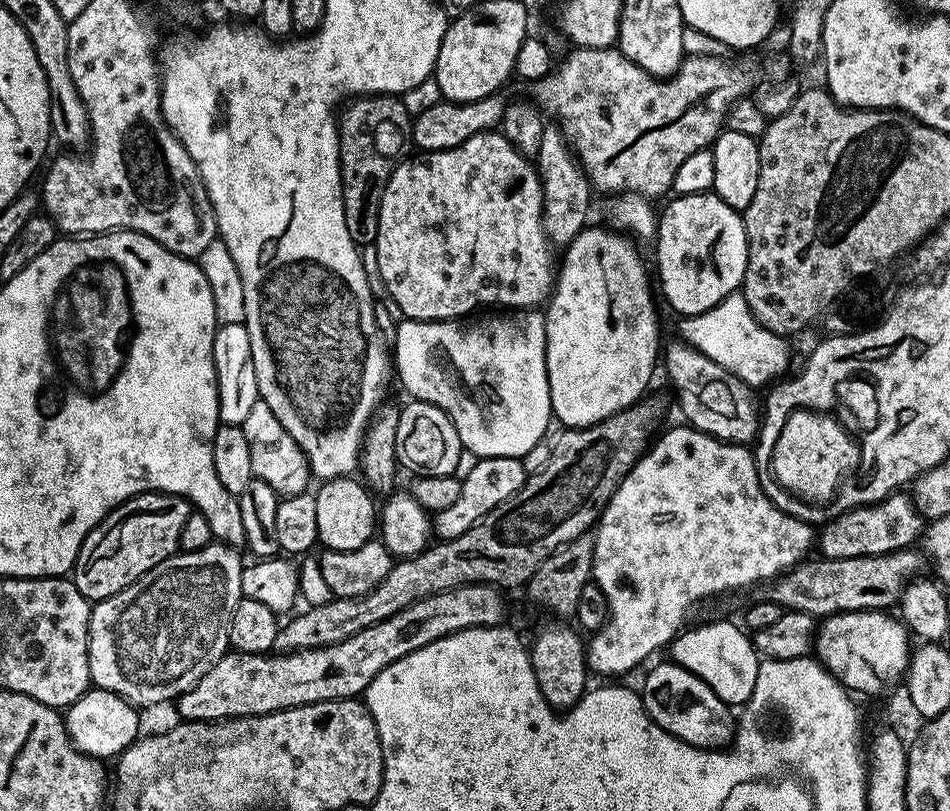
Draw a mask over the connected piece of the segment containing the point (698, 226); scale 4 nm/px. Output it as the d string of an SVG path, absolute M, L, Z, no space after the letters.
M711 191L676 196L659 213L656 226L656 268L660 271L658 288L664 291L668 304L681 317L700 315L716 304L723 302L728 295L737 291L744 283L744 271L748 261L748 243L741 213L734 211L722 198Z

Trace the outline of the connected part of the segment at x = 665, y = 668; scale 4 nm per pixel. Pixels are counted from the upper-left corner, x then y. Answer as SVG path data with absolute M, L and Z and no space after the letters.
M667 663L658 665L644 680L642 699L650 719L673 738L694 748L720 750L731 745L738 728L737 721L732 721L733 709L724 704L722 698L702 682L702 678L686 671L681 664Z

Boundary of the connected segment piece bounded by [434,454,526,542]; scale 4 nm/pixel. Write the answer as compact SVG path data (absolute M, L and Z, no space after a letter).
M485 455L485 460L480 460L468 472L468 477L463 477L458 499L451 506L446 506L441 512L435 513L434 532L441 541L447 542L466 534L490 510L494 510L506 498L510 498L523 486L526 479L523 459L515 456Z

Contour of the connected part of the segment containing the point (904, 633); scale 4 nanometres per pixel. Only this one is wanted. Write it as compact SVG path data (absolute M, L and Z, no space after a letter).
M884 610L840 612L837 616L823 617L815 629L815 659L853 693L880 696L885 691L884 696L905 679L910 657L910 632L895 615L888 615L892 614Z

